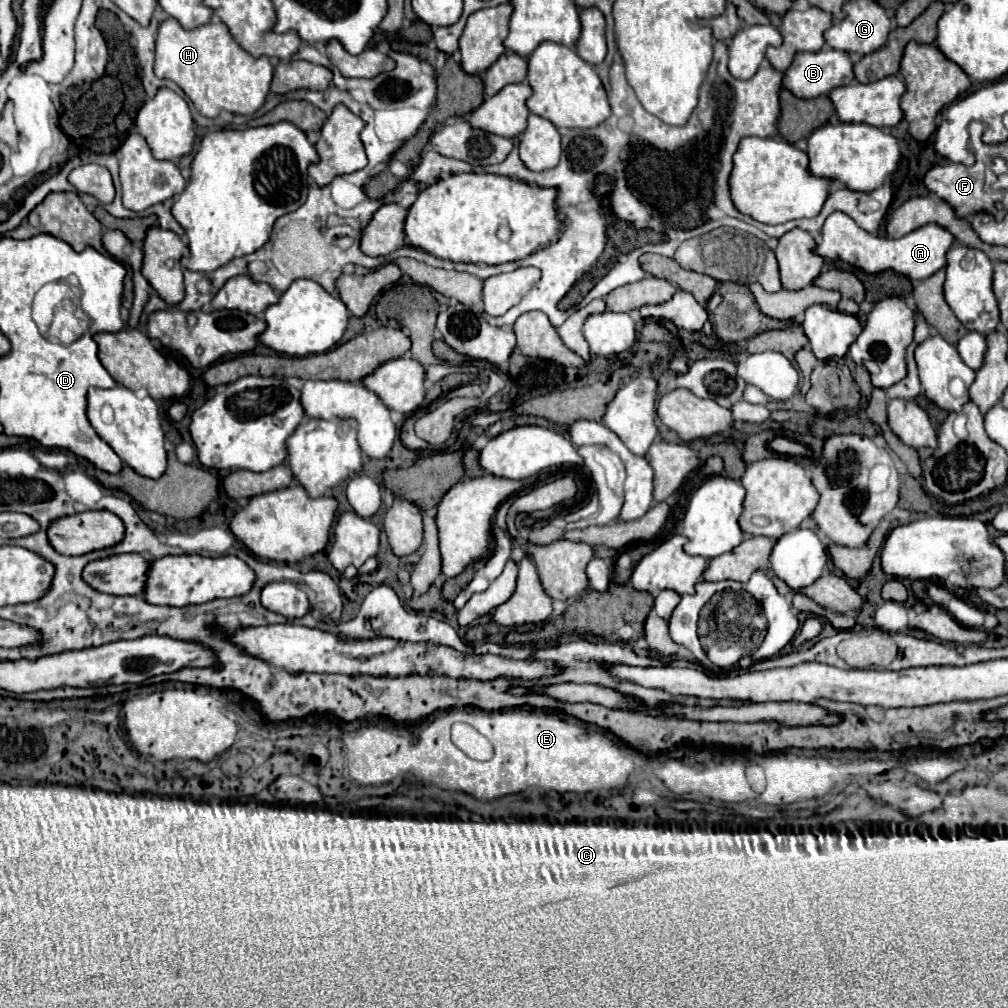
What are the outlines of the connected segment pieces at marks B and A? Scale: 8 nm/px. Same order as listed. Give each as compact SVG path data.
M821 48L817 52L799 52L783 78L783 86L799 98L815 98L821 94L829 94L833 88L847 86L851 82L855 82L853 58L849 52L841 52L835 48Z
M833 212L825 220L825 226L821 230L821 242L817 244L815 252L821 254L823 258L849 262L849 264L865 270L867 274L895 270L895 272L907 276L909 280L925 280L927 276L933 276L937 270L941 270L945 266L947 252L953 242L955 242L955 238L951 236L951 232L947 232L947 228L943 228L939 224L925 224L925 226L909 232L903 238L889 240L889 238L881 238L881 236L873 236L873 234L865 232L847 214Z

